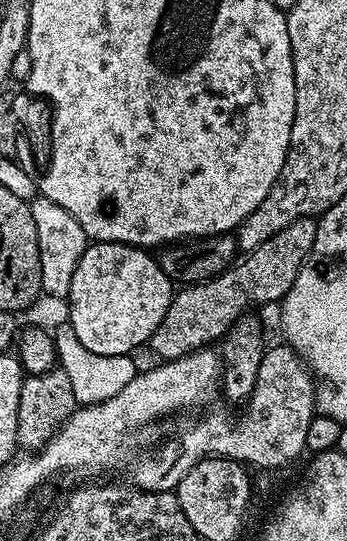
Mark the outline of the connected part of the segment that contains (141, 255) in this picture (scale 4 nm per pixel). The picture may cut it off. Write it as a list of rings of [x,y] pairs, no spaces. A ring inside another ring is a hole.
[[[89,242],[78,261],[78,269],[74,269],[74,281],[70,281],[67,322],[72,323],[75,336],[90,353],[96,354],[133,354],[135,347],[140,347],[151,340],[154,329],[166,317],[166,309],[170,309],[174,294],[174,284],[166,277],[159,262],[152,259],[142,247],[131,247],[125,243]]]

